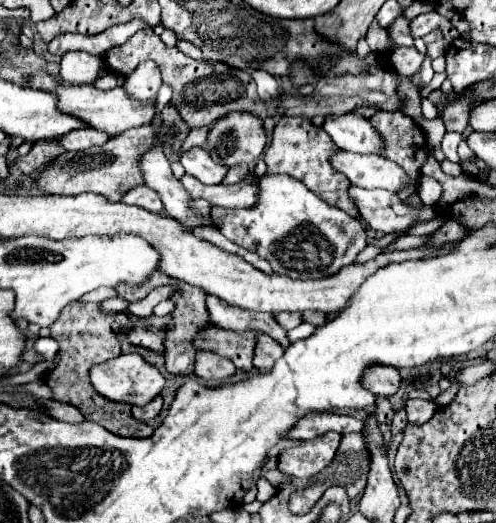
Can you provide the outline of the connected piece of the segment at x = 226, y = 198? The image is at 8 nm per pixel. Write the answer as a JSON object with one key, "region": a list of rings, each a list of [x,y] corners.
{"region":[[[253,173],[235,185],[203,185],[191,175],[183,175],[181,183],[191,197],[207,199],[213,207],[223,209],[251,209],[259,197],[259,179]]]}

